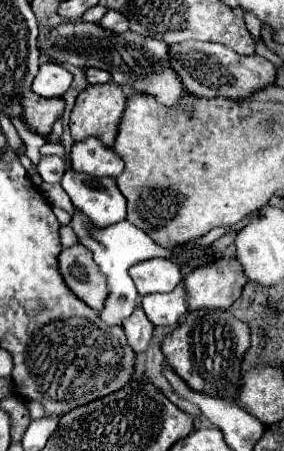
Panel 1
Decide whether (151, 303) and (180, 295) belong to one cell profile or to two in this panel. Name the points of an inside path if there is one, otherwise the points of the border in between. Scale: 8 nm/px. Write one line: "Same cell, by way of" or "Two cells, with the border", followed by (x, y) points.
Same cell, by way of (164, 308)

